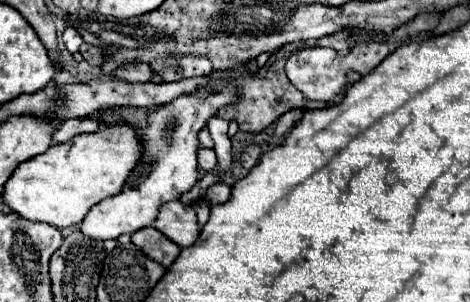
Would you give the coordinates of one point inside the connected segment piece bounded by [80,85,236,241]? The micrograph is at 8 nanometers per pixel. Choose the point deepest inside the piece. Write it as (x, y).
(169, 169)

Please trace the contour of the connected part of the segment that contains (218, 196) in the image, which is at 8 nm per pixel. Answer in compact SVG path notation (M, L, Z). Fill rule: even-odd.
M216 183L208 189L206 193L206 199L214 205L214 203L224 203L228 197L232 195L232 187L226 185L226 183Z

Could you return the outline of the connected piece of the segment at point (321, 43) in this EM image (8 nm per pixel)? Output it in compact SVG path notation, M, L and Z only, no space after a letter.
M340 31L340 33L334 33L334 35L326 35L322 39L318 39L318 47L332 47L336 53L340 55L348 55L348 37L352 37L354 31Z

